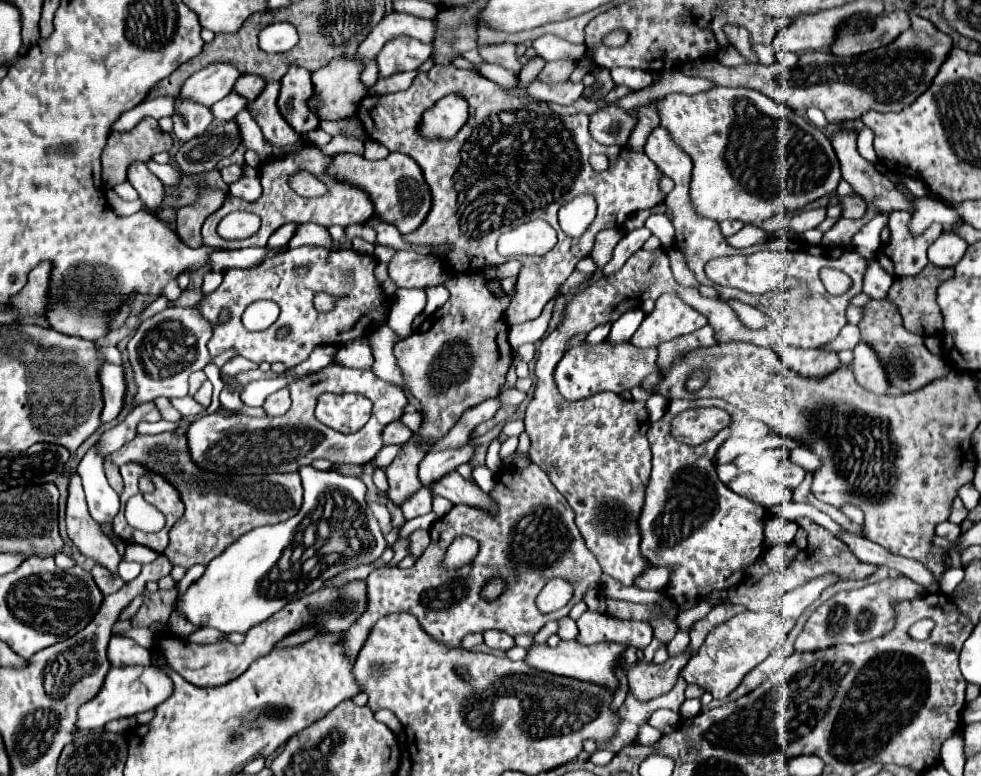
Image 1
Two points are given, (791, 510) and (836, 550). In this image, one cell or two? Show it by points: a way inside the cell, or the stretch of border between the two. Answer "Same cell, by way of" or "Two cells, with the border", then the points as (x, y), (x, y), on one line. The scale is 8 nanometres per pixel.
Two cells, with the border (797, 520), (801, 519), (802, 517), (811, 519), (818, 525), (825, 527), (834, 537), (840, 538)

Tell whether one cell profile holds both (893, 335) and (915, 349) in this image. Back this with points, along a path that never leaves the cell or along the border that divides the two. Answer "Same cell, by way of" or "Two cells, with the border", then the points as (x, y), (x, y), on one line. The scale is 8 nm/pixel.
Same cell, by way of (903, 345)

